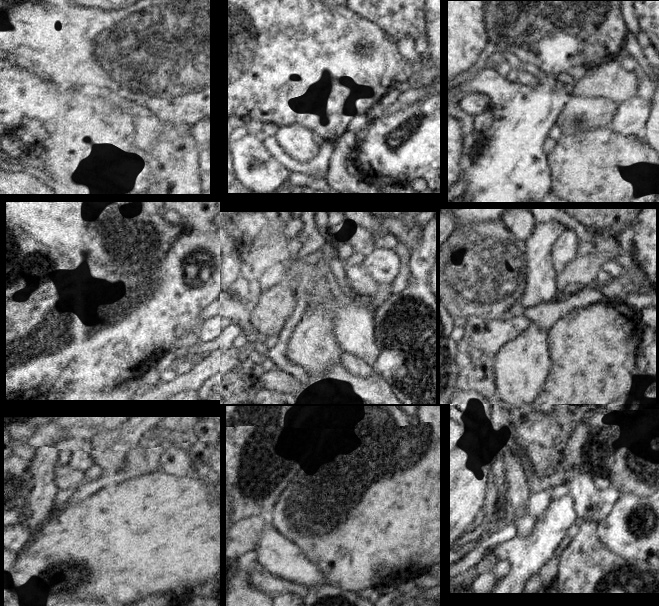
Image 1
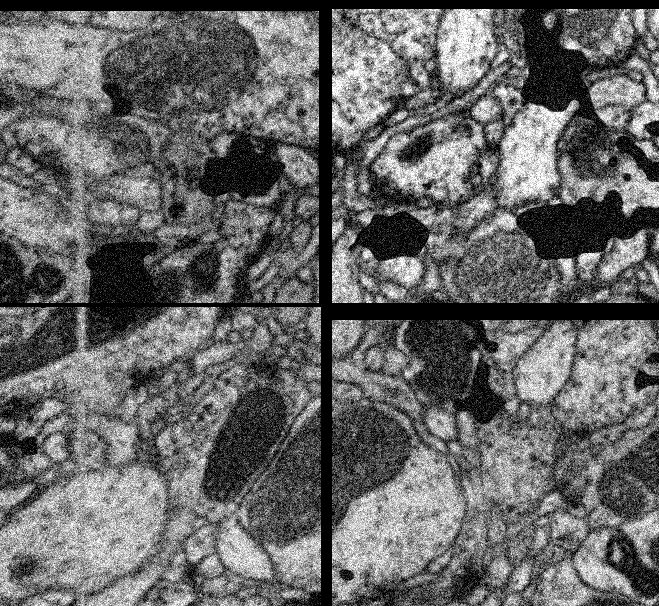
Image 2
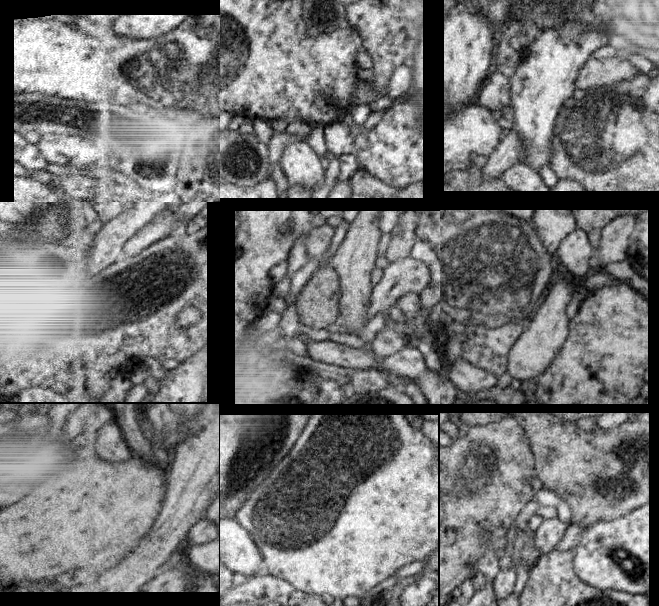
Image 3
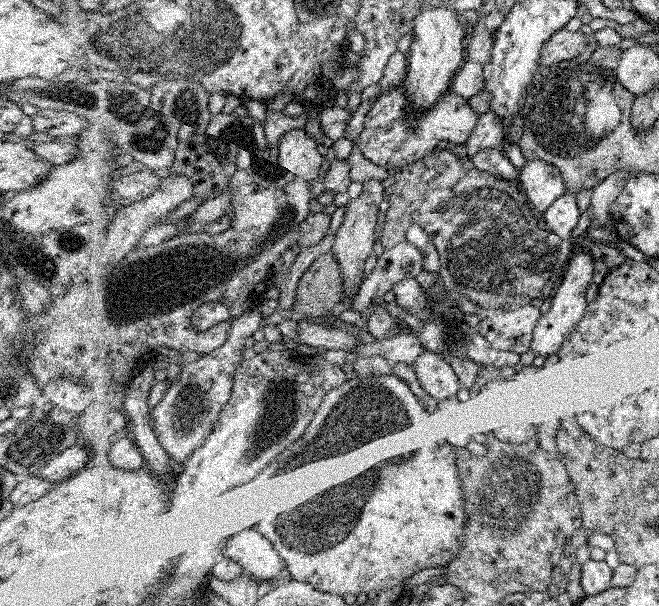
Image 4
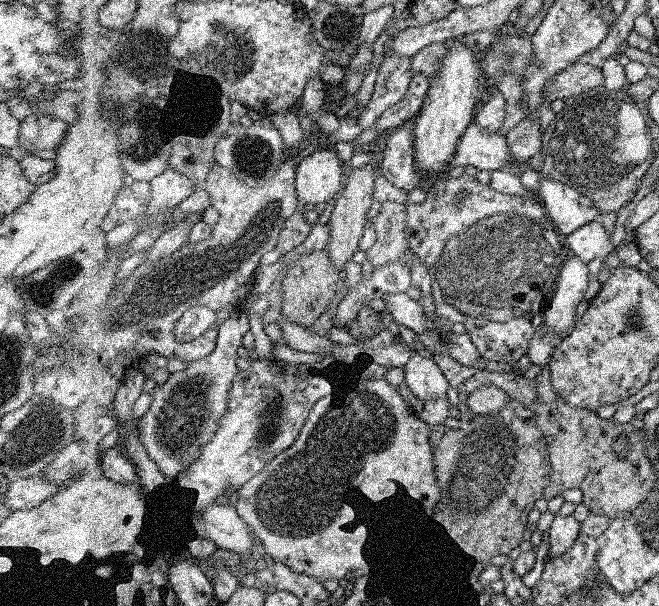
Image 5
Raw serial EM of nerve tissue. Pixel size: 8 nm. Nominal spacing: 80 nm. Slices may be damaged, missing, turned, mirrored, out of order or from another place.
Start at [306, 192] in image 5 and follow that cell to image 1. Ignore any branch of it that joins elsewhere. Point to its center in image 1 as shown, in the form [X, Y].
[298, 141]

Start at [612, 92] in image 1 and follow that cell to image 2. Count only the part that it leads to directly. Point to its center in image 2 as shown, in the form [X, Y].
[623, 90]

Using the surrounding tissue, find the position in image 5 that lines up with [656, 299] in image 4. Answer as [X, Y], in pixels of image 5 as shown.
[647, 313]

